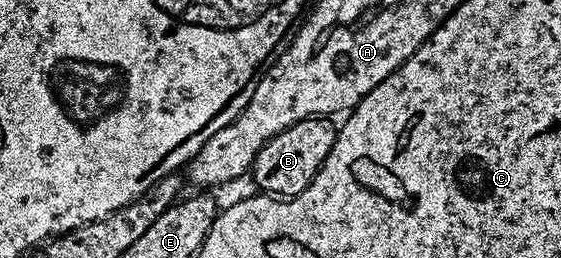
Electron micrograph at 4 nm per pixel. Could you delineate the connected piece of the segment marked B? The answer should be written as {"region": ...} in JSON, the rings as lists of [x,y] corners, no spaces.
{"region":[[[326,115],[309,117],[297,121],[292,127],[280,131],[280,135],[266,141],[254,160],[252,178],[258,188],[255,190],[279,199],[289,199],[303,193],[312,179],[316,179],[324,159],[328,159],[338,138],[339,126],[330,121],[333,120]]]}

